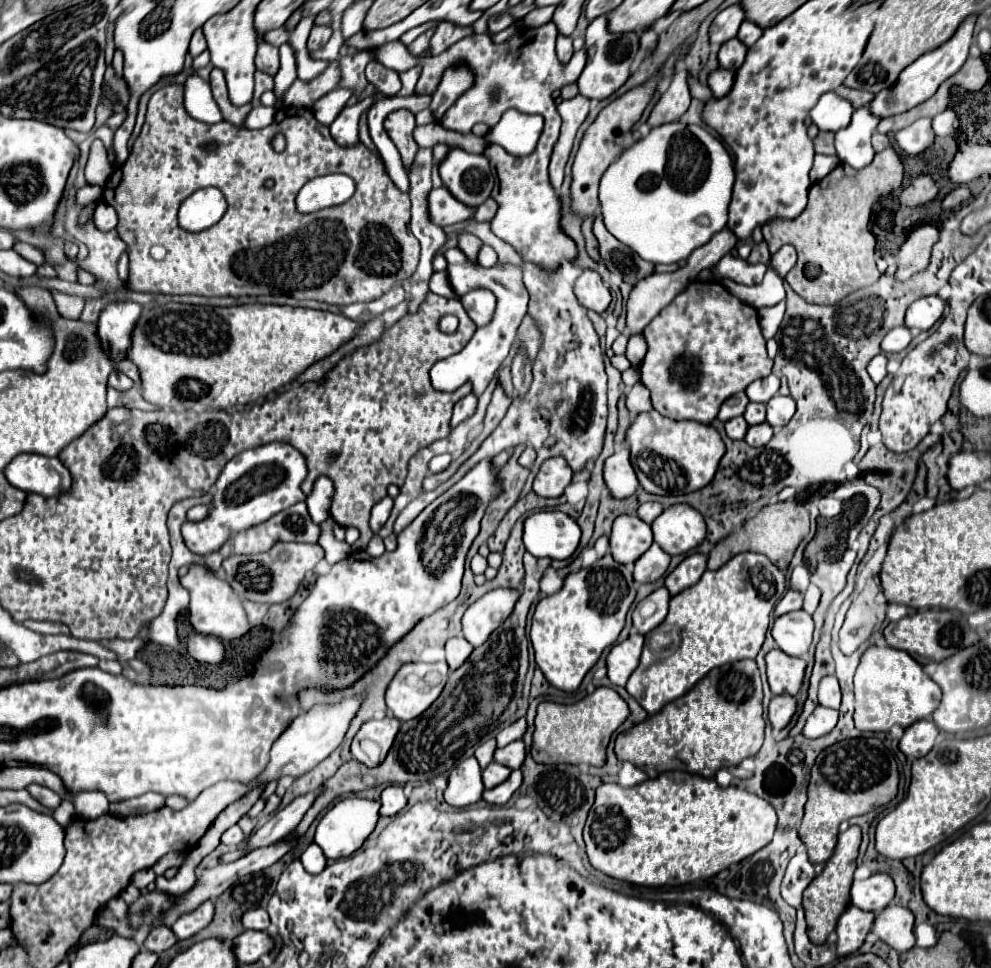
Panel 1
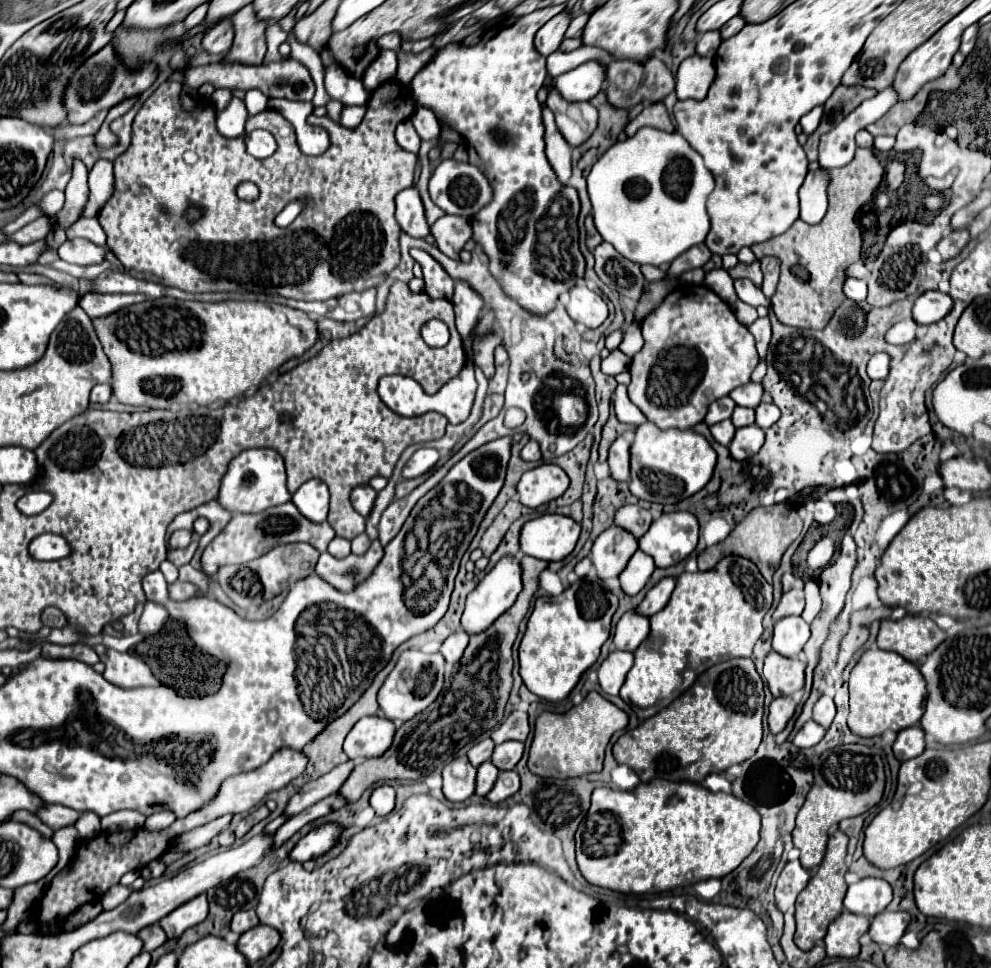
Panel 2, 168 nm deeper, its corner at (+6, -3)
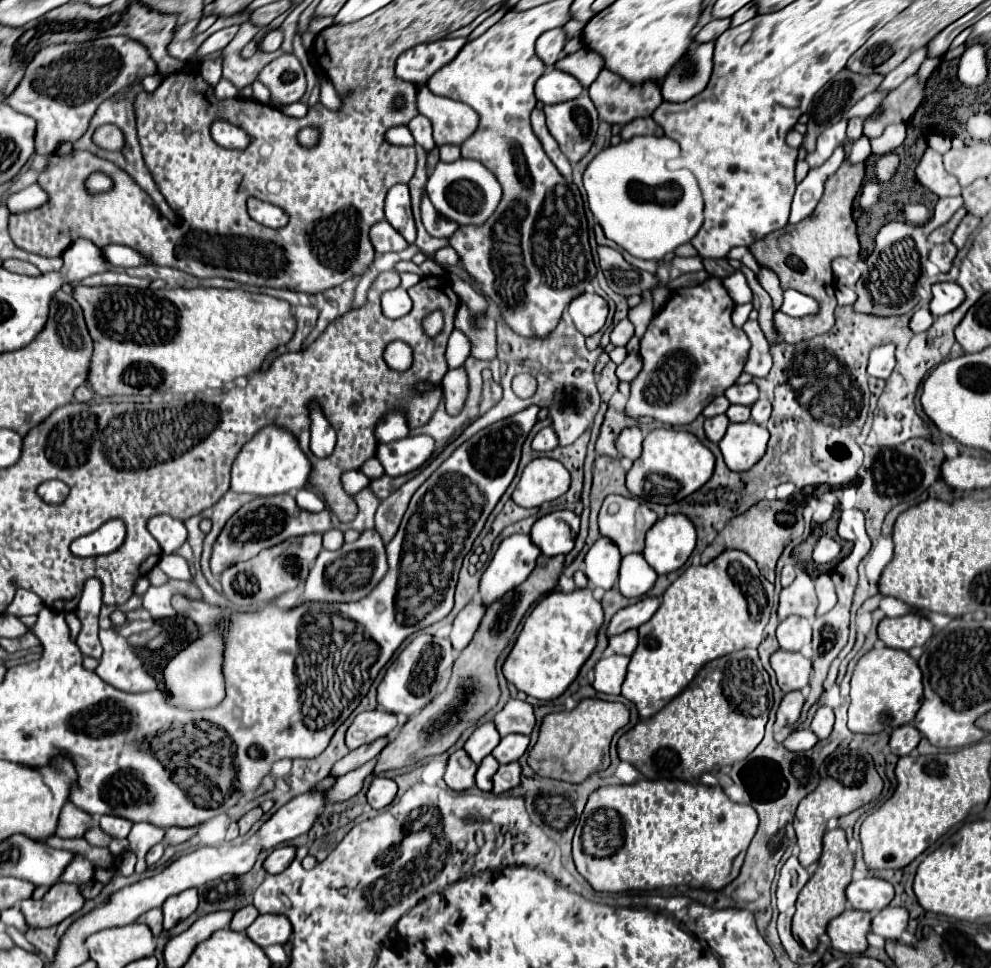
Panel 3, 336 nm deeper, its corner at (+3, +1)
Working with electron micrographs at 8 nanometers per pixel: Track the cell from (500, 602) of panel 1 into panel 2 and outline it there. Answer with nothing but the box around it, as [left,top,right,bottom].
[462,557,522,635]

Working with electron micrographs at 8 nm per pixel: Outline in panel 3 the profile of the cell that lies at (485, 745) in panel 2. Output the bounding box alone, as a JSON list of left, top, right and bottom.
[463,721,501,765]

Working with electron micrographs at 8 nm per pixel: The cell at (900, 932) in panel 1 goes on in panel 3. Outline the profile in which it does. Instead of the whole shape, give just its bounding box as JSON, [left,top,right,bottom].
[871,907,909,939]

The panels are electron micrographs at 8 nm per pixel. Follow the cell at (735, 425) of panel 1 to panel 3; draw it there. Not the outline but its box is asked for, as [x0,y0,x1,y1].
[705,415,729,443]

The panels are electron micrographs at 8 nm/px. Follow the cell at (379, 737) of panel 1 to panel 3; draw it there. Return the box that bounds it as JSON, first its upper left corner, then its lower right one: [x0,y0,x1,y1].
[345,709,397,749]

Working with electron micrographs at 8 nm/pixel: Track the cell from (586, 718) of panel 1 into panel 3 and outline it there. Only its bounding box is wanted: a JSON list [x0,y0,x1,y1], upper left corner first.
[527,699,629,783]

